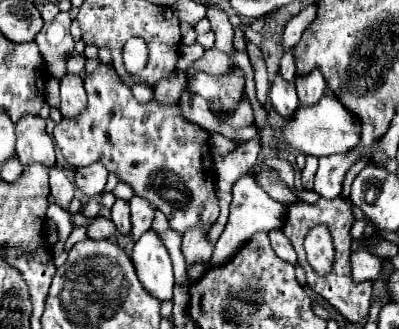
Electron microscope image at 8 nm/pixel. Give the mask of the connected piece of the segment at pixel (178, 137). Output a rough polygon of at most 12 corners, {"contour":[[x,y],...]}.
{"contour":[[114,67],[56,123],[68,165],[100,161],[172,229],[210,231],[208,131],[138,103]]}

